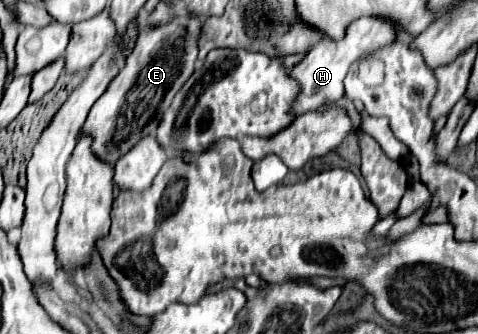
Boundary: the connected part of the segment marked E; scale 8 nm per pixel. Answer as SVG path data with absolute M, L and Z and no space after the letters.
M145 17L139 19L139 37L125 59L123 69L111 81L109 89L95 101L79 133L93 139L93 155L109 165L115 165L117 159L143 137L155 133L175 93L191 77L199 53L197 41L201 33L201 21L197 17L173 17L169 23L155 29L145 29Z

